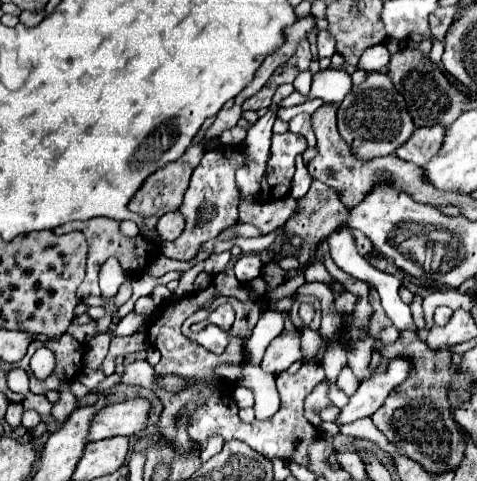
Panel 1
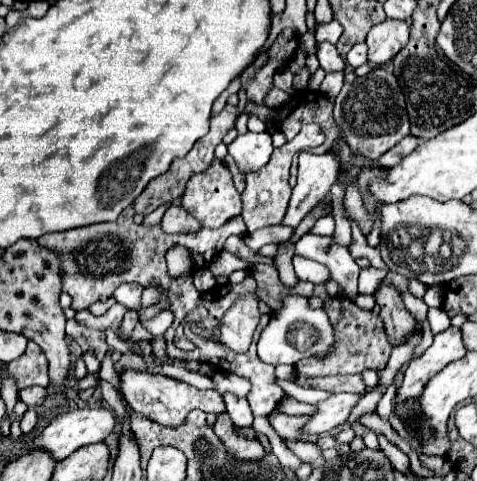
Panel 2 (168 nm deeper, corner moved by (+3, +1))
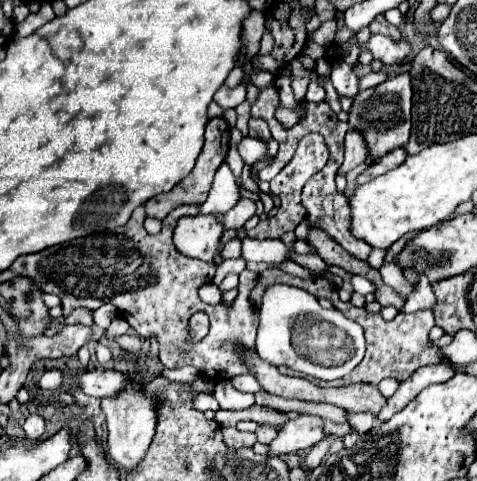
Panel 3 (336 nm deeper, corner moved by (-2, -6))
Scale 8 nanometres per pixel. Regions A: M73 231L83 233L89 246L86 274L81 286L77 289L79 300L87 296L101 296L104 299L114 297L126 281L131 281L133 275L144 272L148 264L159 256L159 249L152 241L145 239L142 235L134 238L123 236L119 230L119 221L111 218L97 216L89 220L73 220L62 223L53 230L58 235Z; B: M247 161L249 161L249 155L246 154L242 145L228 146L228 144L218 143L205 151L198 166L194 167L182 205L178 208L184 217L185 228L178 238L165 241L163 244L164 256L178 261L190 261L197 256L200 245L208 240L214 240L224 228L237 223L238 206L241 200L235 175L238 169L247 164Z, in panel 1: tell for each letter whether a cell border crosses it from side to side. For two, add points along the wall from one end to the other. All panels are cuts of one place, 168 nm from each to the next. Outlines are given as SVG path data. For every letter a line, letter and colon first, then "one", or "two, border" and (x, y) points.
A: two, border (133, 274), (125, 270), (111, 256), (98, 270), (98, 286), (101, 295)
B: one

